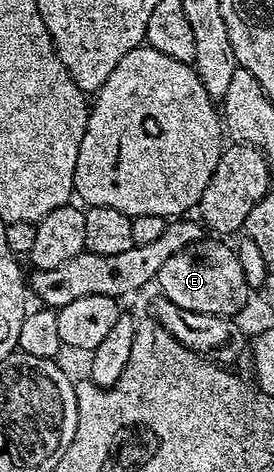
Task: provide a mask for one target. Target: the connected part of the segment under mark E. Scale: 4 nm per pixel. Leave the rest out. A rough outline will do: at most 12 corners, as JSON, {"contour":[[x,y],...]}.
{"contour":[[208,241],[155,281],[192,312],[235,317],[251,296],[236,252]]}

